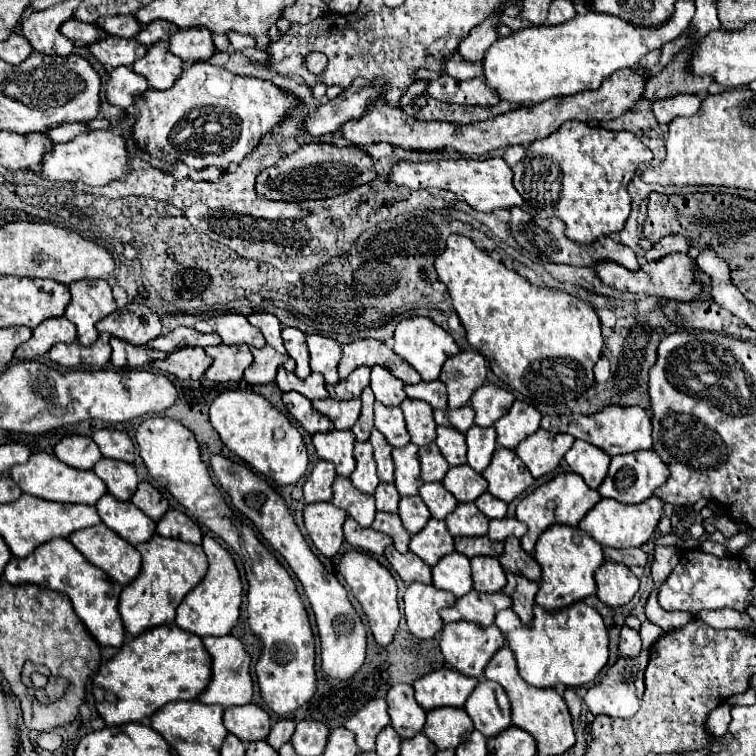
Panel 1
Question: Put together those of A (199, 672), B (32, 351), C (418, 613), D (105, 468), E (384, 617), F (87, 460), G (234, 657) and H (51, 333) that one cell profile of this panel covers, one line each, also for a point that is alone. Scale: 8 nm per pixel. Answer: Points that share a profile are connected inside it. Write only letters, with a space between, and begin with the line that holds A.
A
B H
C
D
E
F
G

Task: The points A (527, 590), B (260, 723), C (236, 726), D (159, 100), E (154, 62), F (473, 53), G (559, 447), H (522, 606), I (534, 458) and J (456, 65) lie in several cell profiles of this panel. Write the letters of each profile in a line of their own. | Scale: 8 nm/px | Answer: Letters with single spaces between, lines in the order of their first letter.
A H
B C
D
E
F
G I
J

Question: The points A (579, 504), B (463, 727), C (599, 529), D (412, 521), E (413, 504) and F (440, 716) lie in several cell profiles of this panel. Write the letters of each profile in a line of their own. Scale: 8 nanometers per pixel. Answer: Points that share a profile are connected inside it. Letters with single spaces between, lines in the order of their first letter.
A
B F
C
D E

